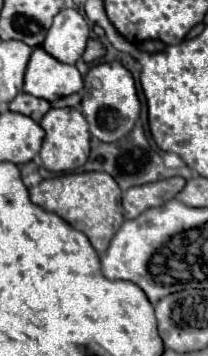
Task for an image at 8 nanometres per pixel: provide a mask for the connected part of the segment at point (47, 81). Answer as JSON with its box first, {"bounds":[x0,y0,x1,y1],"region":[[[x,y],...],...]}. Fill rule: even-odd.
{"bounds":[25,47,83,101],"region":[[[41,47],[33,49],[25,73],[25,93],[55,101],[79,91],[83,91],[83,77],[75,65],[57,61]]]}

